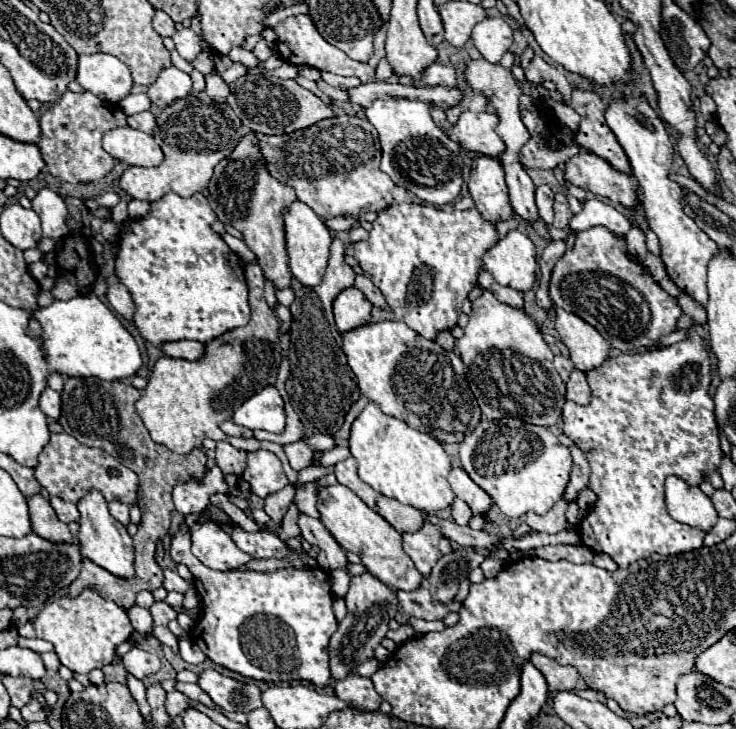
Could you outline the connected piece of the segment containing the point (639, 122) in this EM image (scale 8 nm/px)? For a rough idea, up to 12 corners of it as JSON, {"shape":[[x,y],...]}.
{"shape":[[644,95],[606,123],[630,159],[670,279],[706,307],[716,243],[668,179],[674,145]]}

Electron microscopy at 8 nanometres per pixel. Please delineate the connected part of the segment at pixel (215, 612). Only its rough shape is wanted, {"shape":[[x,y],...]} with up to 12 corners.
{"shape":[[326,569],[214,571],[192,639],[258,681],[330,683]]}

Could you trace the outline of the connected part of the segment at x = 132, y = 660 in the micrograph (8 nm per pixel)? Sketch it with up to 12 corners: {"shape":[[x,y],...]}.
{"shape":[[132,647],[122,659],[126,671],[144,679],[160,669],[160,657]]}

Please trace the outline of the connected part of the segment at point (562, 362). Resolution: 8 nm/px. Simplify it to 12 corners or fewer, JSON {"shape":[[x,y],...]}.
{"shape":[[562,355],[554,357],[554,367],[566,381],[574,363]]}

